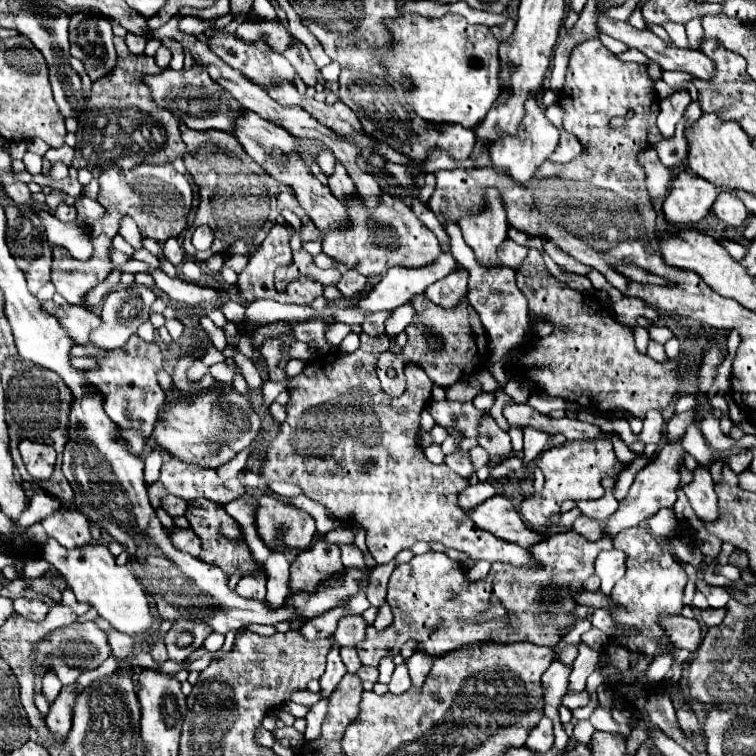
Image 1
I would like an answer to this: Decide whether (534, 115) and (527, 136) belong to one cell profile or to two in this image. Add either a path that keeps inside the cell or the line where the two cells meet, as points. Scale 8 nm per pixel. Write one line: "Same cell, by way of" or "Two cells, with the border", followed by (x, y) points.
Same cell, by way of (538, 126)

